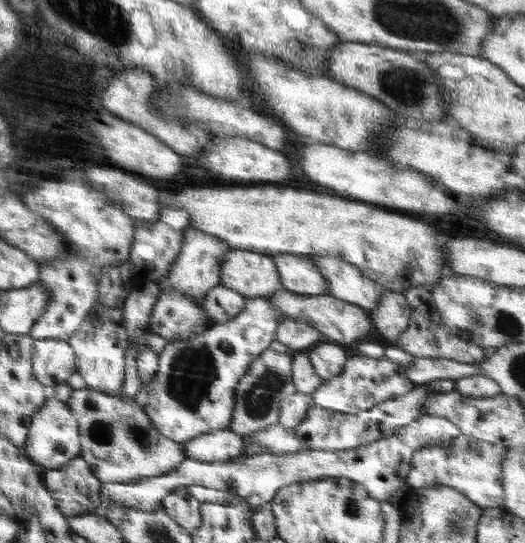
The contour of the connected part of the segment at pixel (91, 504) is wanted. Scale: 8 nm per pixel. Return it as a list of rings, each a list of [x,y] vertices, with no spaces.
[[[76,456],[68,463],[63,468],[44,471],[46,490],[66,518],[94,514],[102,501],[103,484],[82,456]]]

